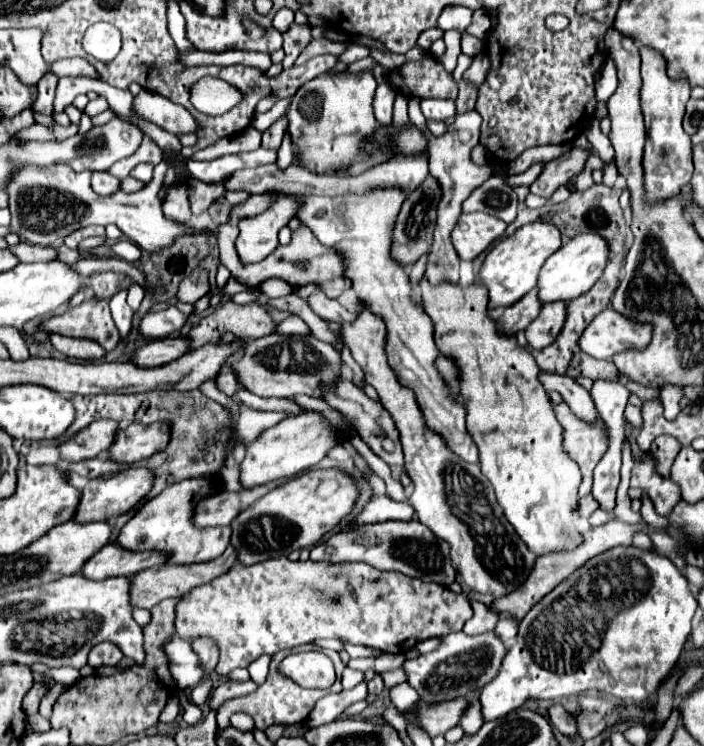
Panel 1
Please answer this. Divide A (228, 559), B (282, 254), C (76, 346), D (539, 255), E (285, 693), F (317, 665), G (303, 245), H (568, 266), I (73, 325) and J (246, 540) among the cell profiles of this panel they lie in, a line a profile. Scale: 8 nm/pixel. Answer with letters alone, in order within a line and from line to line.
A
B G
C
D
E
F
H
I
J

